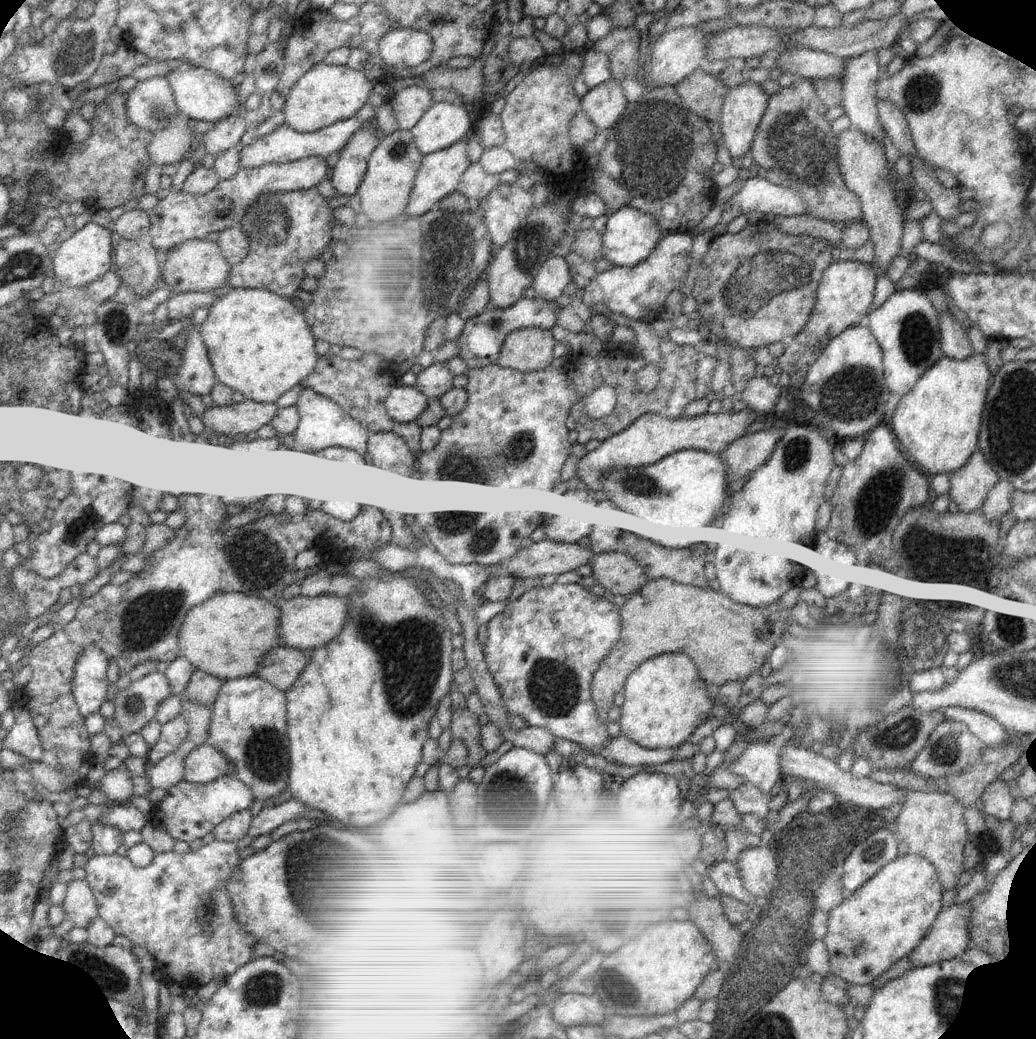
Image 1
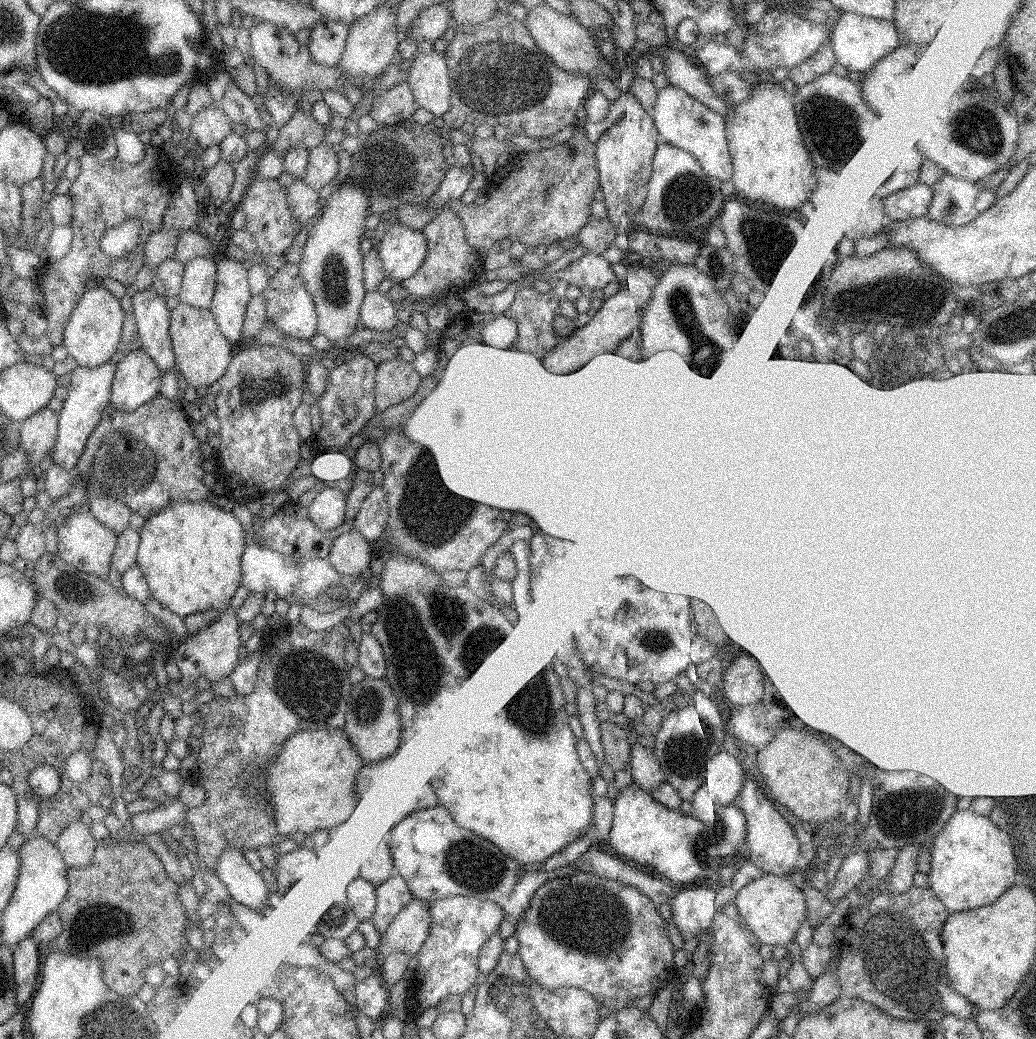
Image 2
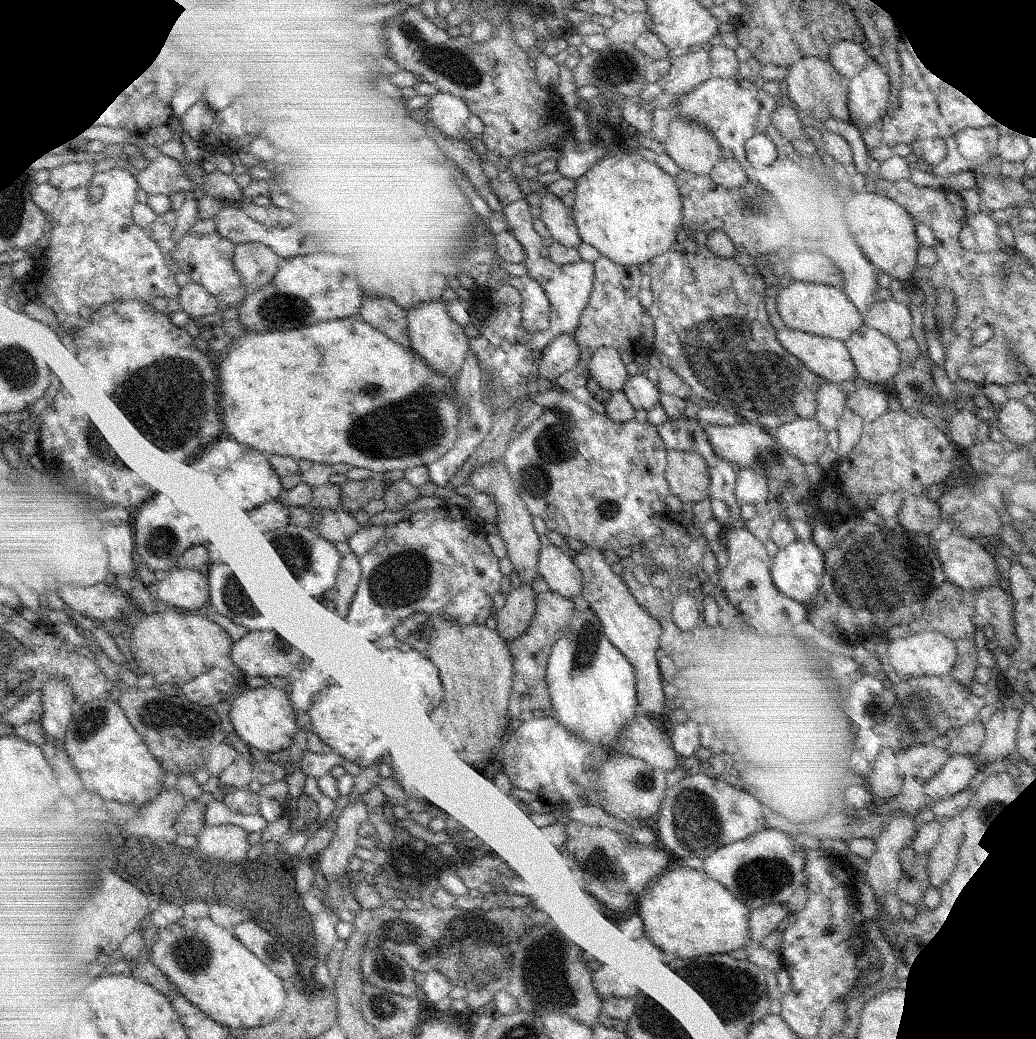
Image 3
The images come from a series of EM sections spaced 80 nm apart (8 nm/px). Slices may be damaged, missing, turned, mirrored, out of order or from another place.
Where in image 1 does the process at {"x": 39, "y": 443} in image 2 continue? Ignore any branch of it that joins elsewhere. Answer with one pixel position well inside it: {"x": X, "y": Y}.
{"x": 228, "y": 134}

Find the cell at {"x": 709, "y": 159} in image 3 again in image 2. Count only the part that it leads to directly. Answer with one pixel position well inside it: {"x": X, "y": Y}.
{"x": 83, "y": 541}

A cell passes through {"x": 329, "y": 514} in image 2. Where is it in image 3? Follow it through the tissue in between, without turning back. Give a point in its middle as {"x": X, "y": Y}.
{"x": 607, "y": 368}

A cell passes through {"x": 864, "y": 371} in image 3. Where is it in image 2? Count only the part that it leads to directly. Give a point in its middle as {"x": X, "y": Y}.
{"x": 199, "y": 288}

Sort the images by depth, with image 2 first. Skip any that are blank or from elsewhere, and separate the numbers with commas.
2, 1, 3

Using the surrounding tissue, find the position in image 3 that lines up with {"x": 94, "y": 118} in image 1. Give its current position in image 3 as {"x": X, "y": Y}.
{"x": 823, "y": 7}

